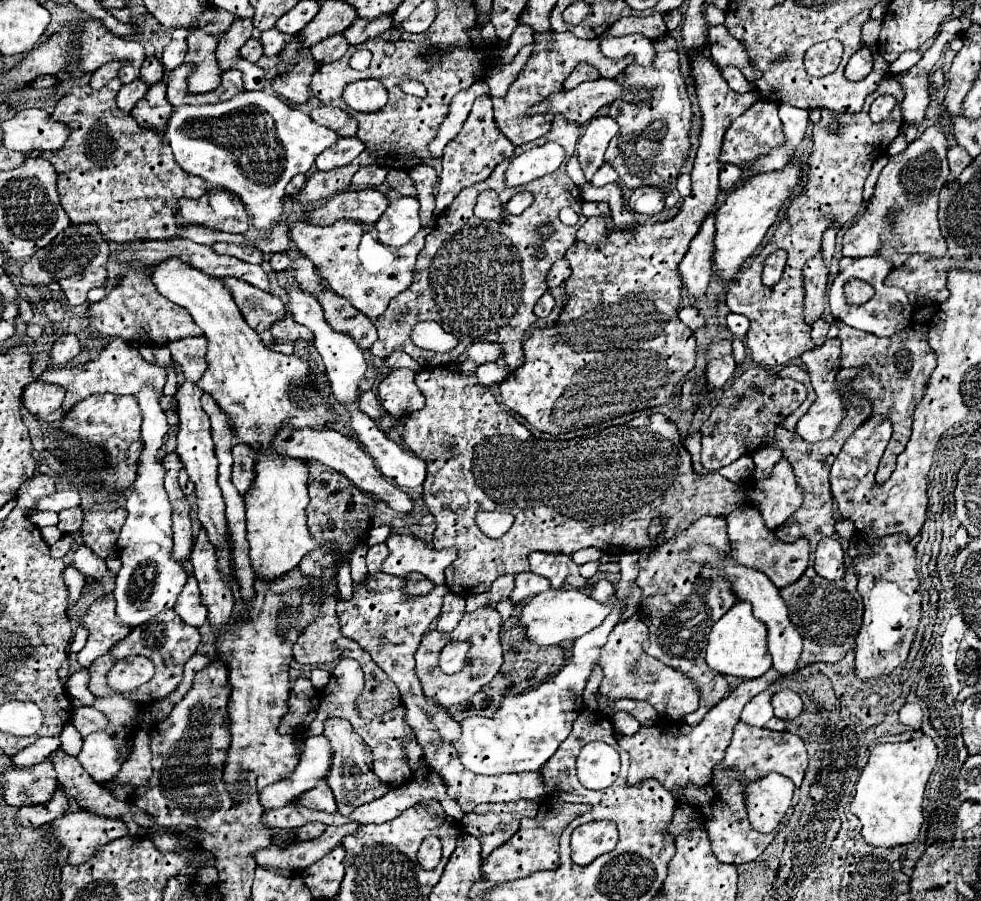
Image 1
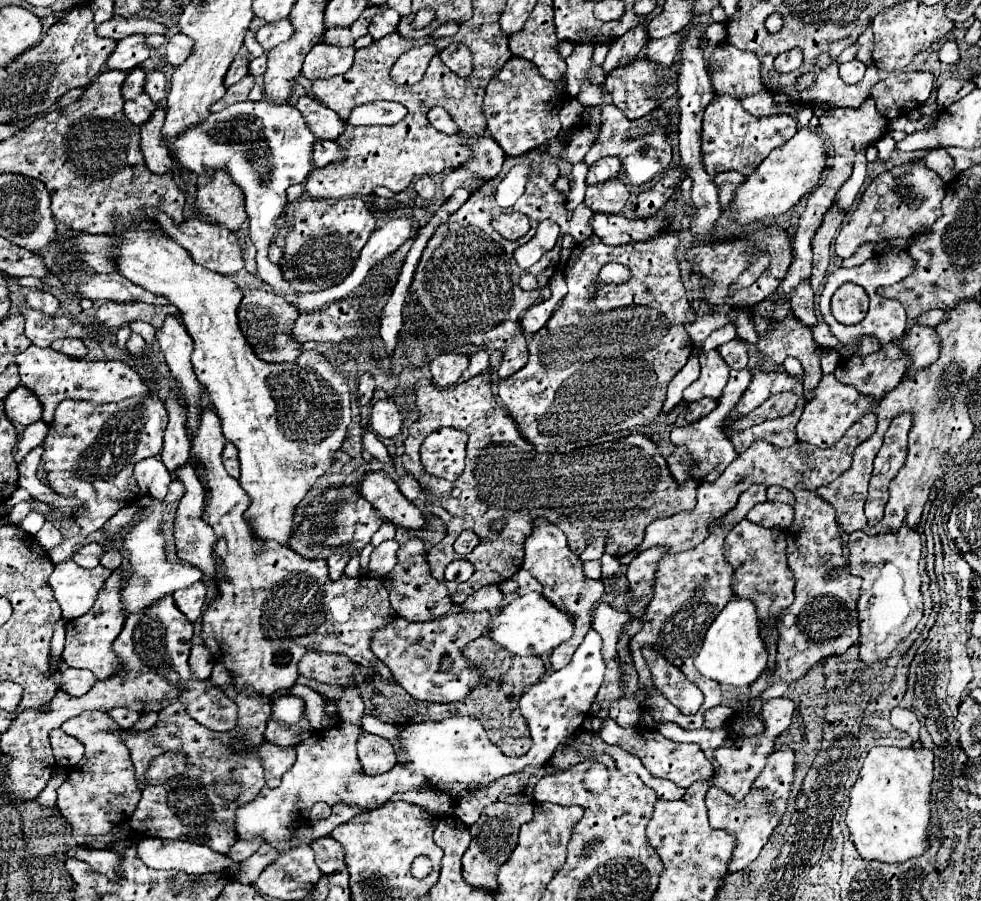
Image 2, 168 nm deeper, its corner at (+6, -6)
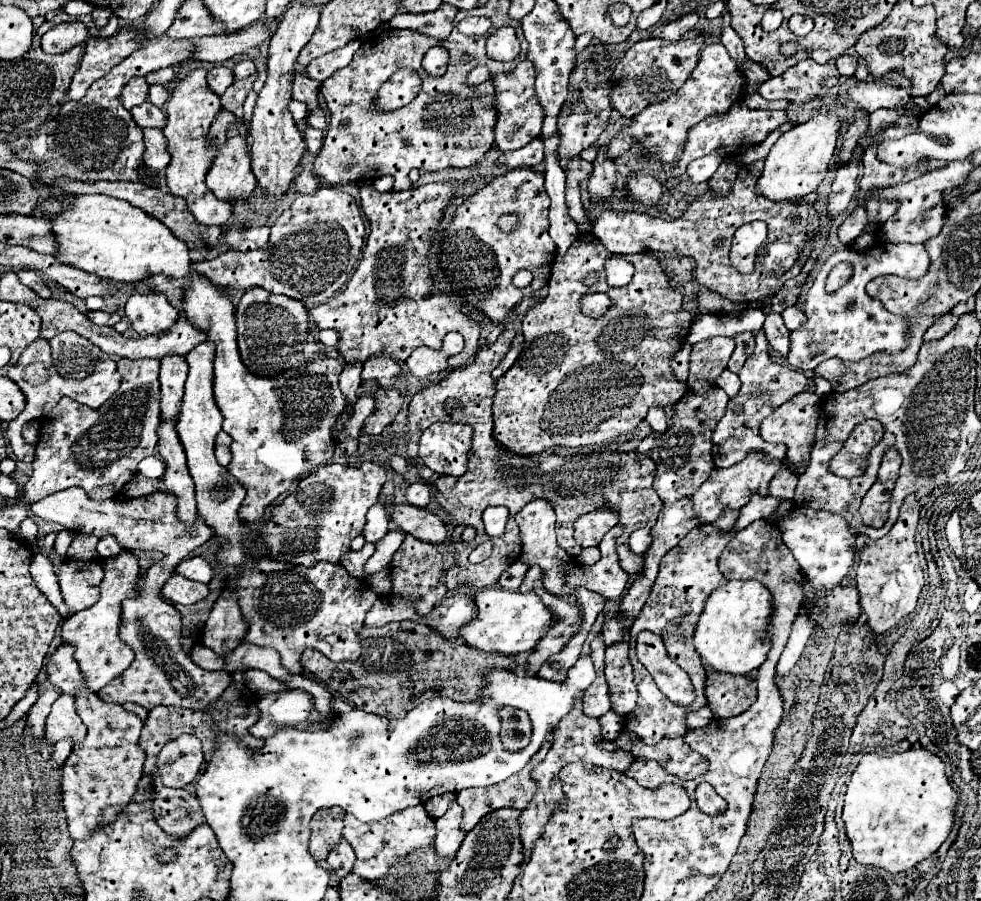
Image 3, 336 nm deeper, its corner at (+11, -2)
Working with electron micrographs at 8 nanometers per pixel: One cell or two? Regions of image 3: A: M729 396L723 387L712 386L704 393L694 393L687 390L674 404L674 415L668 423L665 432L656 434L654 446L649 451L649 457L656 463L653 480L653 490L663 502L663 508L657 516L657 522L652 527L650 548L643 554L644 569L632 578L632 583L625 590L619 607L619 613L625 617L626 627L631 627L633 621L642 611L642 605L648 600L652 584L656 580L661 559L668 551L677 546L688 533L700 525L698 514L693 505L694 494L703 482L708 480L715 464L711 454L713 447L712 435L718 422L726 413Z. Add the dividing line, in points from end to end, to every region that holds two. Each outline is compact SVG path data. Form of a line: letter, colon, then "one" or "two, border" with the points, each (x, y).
A: one

